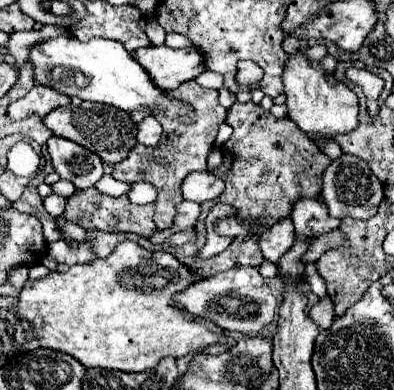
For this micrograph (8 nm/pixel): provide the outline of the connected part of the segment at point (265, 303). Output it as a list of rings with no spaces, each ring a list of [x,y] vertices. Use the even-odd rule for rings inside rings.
[[[234,267],[214,277],[194,281],[190,287],[174,295],[174,301],[192,317],[208,319],[224,331],[258,335],[274,319],[274,297],[256,267]]]

